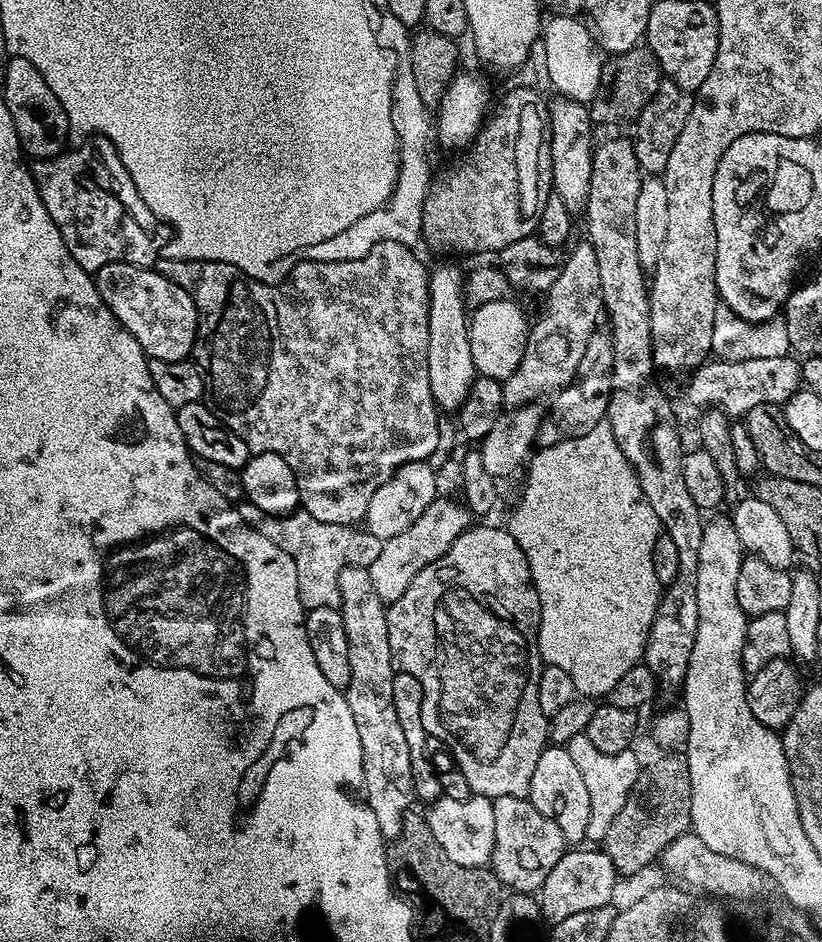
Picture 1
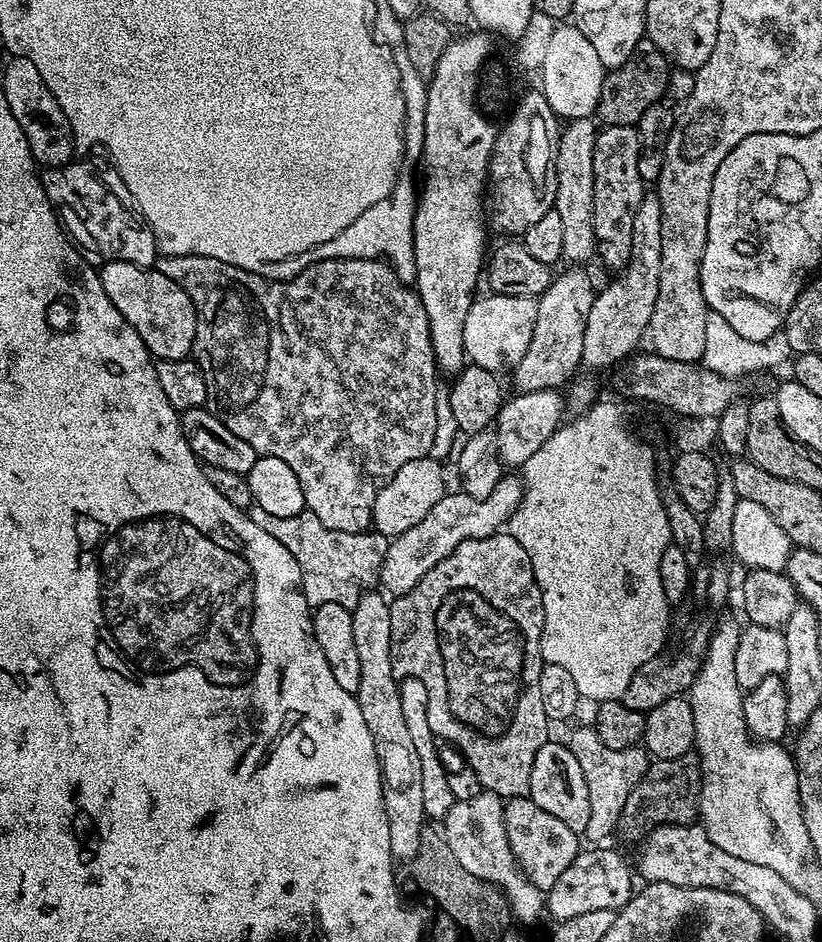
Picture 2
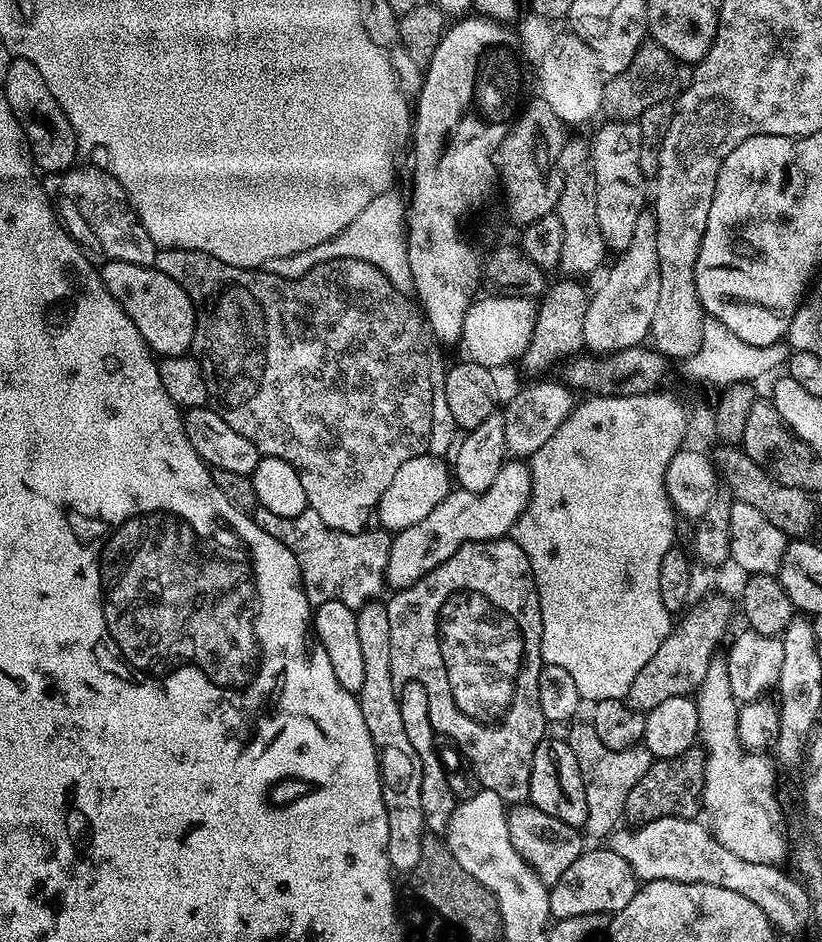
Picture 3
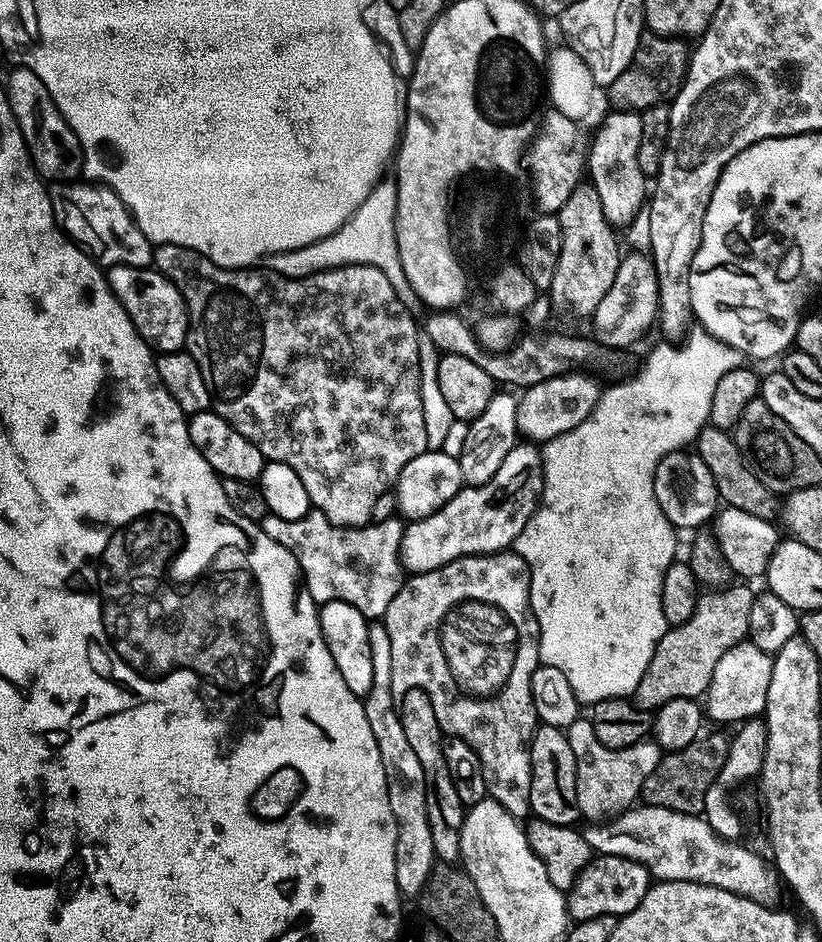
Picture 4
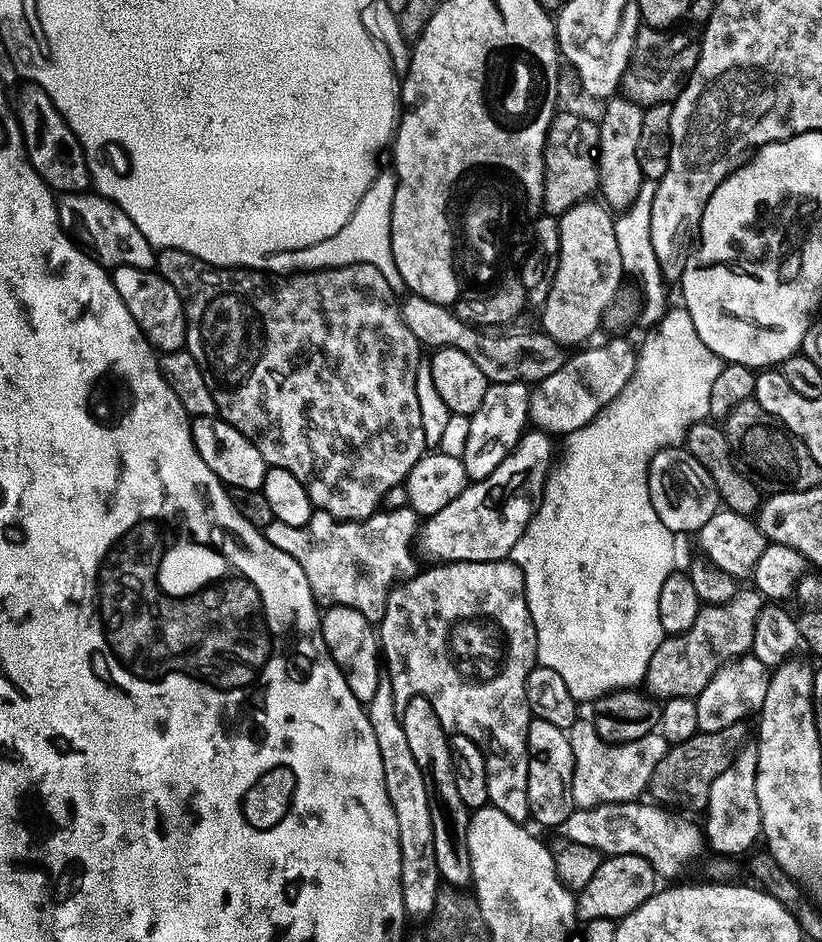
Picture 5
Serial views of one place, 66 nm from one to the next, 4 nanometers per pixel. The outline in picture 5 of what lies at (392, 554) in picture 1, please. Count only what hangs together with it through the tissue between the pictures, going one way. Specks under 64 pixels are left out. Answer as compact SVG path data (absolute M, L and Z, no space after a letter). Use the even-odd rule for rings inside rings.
M539 430L525 431L520 438L515 450L490 474L485 480L477 480L469 483L438 514L427 517L423 521L418 532L418 546L428 556L433 556L436 562L451 562L453 560L477 560L486 562L487 560L502 560L511 557L514 550L514 542L522 538L522 530L530 522L530 518L536 513L536 505L544 496L544 483L548 480L548 473L554 463L554 448L552 452L553 437L547 432Z

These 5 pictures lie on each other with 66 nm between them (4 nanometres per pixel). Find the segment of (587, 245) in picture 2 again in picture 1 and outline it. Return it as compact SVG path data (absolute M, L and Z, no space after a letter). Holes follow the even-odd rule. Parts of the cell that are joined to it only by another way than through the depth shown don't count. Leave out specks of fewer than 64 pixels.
M556 98L546 112L550 125L550 152L552 148L552 184L554 194L566 202L566 210L573 214L583 213L588 206L590 194L590 174L592 173L592 154L594 125L589 109L578 101Z

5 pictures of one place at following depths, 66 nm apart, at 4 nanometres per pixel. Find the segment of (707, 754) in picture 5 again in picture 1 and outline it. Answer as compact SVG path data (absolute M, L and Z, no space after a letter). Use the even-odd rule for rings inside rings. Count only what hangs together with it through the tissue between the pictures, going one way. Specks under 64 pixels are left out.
M660 754L653 764L645 763L640 776L634 782L630 798L618 818L610 822L602 841L602 851L614 862L619 875L632 876L640 873L664 851L668 844L692 827L690 818L690 766L687 755Z

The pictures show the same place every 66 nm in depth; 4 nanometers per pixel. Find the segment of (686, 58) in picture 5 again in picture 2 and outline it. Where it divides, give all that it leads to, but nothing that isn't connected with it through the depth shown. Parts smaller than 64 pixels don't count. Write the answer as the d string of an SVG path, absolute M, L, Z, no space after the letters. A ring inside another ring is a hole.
M647 38L641 40L632 56L626 58L626 62L622 62L622 66L611 69L605 75L595 115L601 121L604 119L605 125L639 125L646 110L650 110L650 106L654 106L664 96L669 95L668 71L670 71L670 65L668 59L662 54L662 50L658 50L658 46L651 44Z

